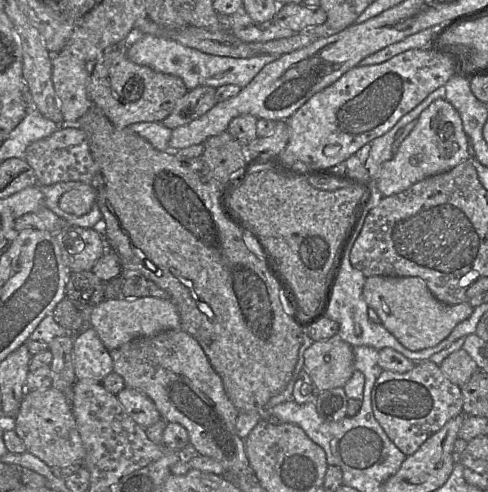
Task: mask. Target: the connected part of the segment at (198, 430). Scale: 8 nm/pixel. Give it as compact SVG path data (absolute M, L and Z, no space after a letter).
M182 329L164 330L151 336L136 337L109 353L113 361L113 371L123 378L125 386L148 396L162 419L169 423L178 423L187 430L192 452L220 462L225 469L225 476L252 475L244 439L236 434L235 425L239 412L229 400L220 376L211 366L203 349L189 333Z

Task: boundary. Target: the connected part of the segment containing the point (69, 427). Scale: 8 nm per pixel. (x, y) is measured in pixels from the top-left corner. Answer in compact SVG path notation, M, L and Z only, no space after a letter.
M53 387L46 390L26 391L14 420L14 428L26 452L42 460L51 468L81 464L85 458L77 424L65 394Z

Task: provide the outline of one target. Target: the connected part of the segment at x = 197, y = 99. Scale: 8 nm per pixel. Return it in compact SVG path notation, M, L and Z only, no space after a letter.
M199 86L187 91L161 123L173 130L192 122L214 107L217 103L215 93L216 89L210 86Z

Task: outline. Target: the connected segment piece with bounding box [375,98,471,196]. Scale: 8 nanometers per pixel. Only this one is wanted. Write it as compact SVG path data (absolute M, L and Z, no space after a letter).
M439 98L420 113L416 126L402 141L396 154L380 165L375 182L382 195L389 196L426 177L446 172L470 156L469 138L458 111L445 98Z

